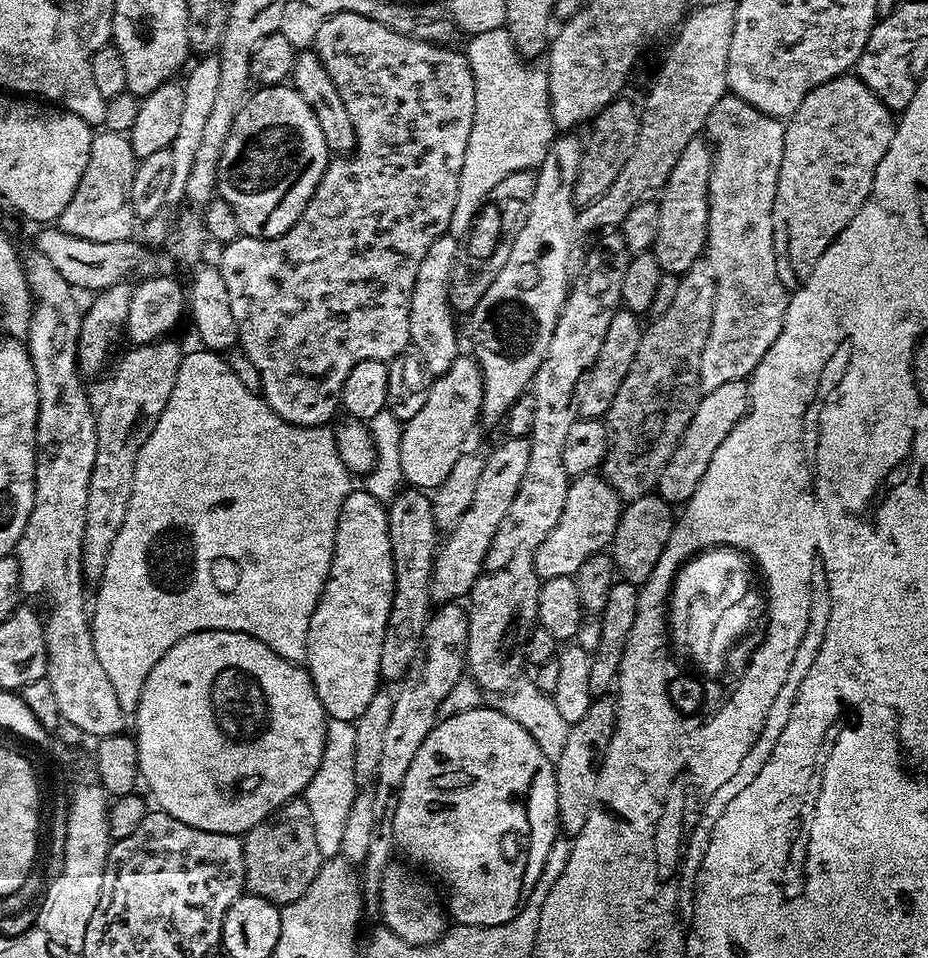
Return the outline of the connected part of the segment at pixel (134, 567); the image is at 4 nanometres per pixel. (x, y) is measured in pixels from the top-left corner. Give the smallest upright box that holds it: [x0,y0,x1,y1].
[94,350,353,706]

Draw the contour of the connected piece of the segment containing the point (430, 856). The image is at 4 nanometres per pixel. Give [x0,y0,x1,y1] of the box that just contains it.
[394,706,558,926]

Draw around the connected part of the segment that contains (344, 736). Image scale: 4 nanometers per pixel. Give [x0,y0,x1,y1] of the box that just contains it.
[303,719,358,858]

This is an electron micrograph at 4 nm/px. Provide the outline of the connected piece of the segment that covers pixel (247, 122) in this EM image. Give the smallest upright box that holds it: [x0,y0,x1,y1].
[215,83,330,240]

